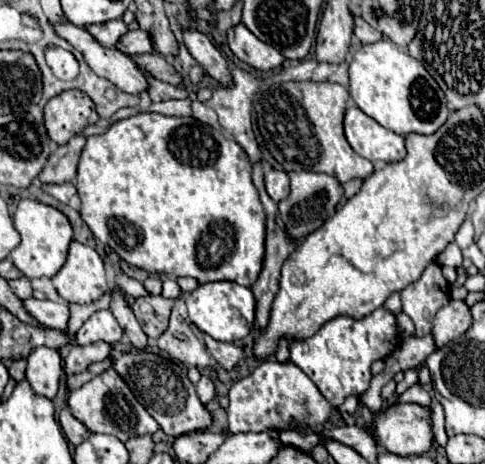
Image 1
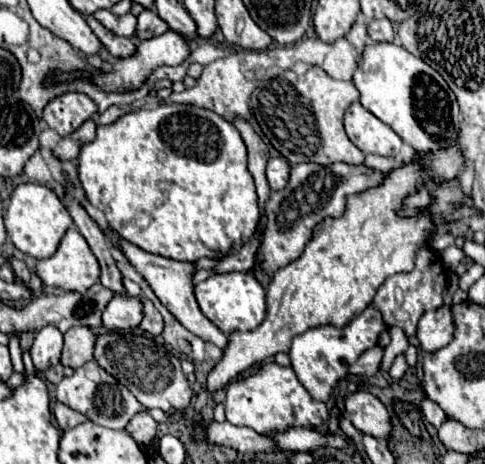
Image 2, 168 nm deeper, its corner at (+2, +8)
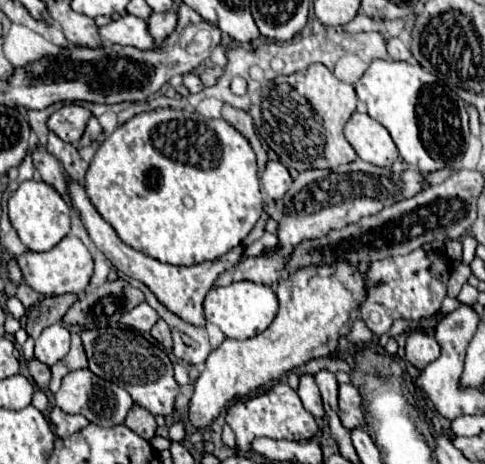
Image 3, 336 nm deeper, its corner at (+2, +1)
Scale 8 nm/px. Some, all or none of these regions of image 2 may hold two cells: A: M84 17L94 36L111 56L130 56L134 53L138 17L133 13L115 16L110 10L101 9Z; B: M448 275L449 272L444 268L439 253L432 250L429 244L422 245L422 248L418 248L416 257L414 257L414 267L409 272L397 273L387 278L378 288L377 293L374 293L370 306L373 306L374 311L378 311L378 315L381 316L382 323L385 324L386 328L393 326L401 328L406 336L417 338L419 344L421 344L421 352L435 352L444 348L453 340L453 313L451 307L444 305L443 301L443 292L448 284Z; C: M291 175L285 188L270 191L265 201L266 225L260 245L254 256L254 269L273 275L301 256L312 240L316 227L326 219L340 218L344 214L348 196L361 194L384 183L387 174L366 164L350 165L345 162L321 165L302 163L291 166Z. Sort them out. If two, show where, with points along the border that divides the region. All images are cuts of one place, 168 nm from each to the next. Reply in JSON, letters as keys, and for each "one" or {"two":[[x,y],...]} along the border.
{"A":{"two":[[92,14],[117,35],[134,40]]},"B":{"two":[[444,305],[428,310],[418,320],[415,330],[416,336]]},"C":"one"}

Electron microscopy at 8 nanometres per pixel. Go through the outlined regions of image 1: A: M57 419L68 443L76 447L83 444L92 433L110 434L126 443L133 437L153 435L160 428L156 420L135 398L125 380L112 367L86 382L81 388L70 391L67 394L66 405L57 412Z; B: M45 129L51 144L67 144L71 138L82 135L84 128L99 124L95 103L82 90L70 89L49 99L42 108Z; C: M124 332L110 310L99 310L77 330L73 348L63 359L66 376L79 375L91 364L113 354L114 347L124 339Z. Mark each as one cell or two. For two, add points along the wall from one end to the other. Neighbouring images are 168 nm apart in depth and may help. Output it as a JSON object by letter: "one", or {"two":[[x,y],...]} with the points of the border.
{"A":{"two":[[64,405],[69,408],[69,411],[91,433]]},"B":"one","C":{"two":[[74,345],[88,345],[98,341],[106,341],[114,346]]}}

